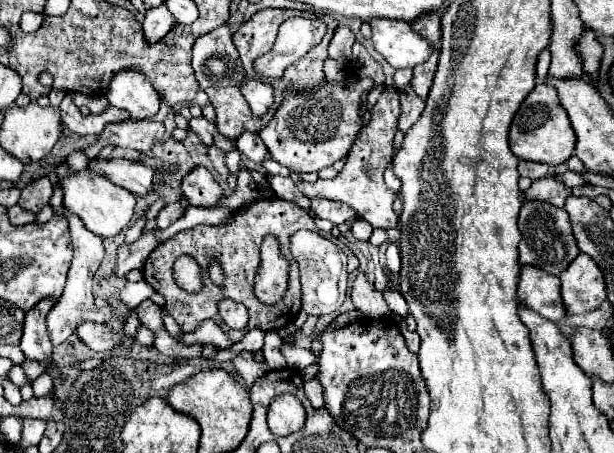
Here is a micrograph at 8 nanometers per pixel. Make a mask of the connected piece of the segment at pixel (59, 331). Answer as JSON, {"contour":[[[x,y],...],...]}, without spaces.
{"contour":[[[65,210],[65,216],[69,220],[69,230],[71,230],[71,242],[73,242],[75,256],[73,256],[73,262],[71,262],[71,268],[69,268],[69,278],[67,278],[67,286],[63,290],[63,296],[51,308],[51,312],[47,314],[47,330],[49,330],[49,338],[51,338],[53,346],[59,346],[61,342],[65,342],[73,334],[73,330],[85,320],[109,322],[113,318],[113,308],[111,306],[99,309],[95,308],[93,303],[93,277],[103,260],[103,252],[105,252],[103,250],[103,240],[97,234],[89,232],[85,228],[85,224],[75,214],[69,214]]]}

